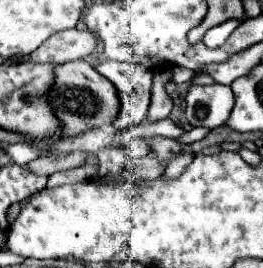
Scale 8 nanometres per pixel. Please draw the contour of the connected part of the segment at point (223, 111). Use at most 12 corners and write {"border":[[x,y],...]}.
{"border":[[223,84],[191,86],[185,116],[191,126],[227,122],[235,96]]}

